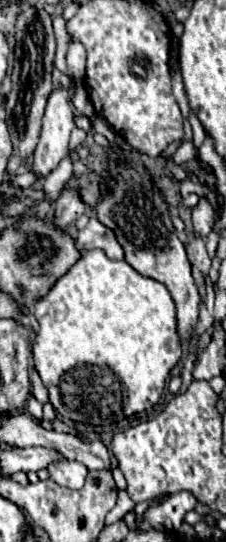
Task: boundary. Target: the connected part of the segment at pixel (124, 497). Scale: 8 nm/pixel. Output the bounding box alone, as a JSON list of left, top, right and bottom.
[106,491,136,525]

